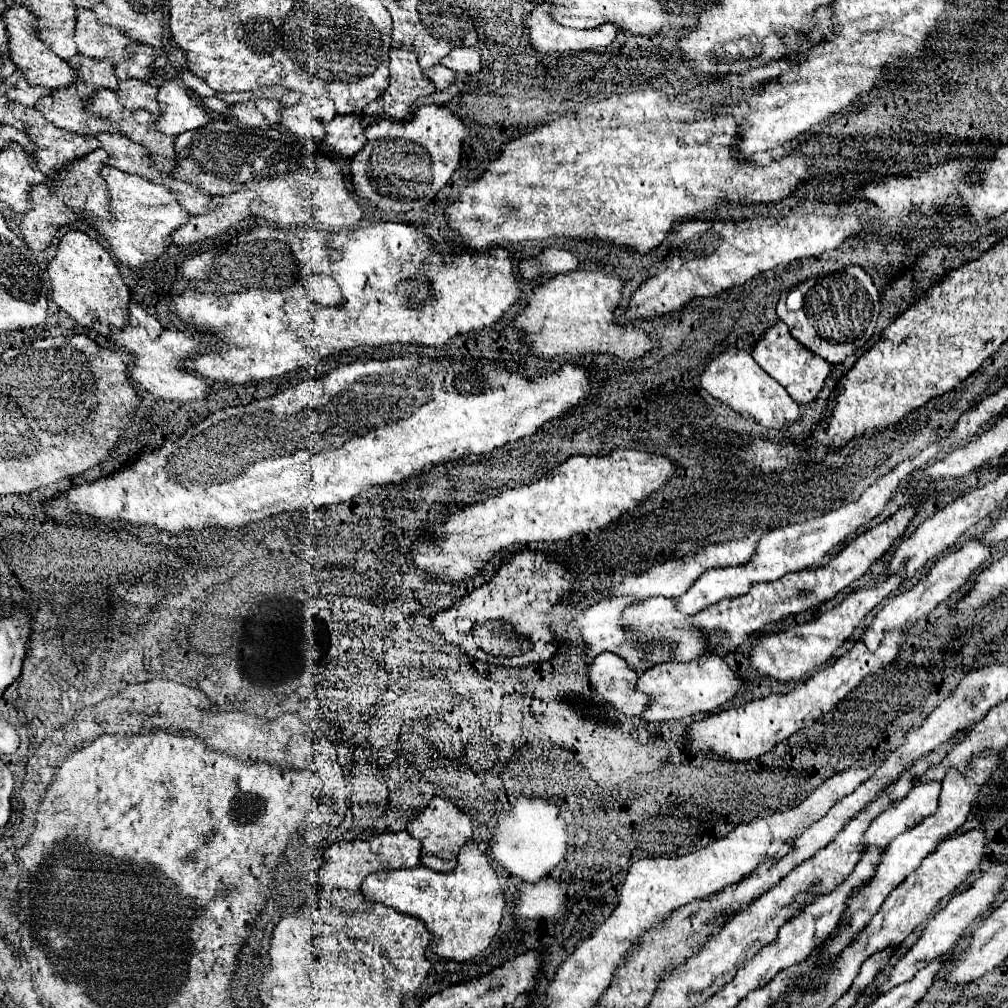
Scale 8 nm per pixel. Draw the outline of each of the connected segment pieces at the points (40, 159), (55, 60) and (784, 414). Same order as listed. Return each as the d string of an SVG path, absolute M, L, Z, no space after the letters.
M10 101L10 109L16 109L16 117L20 117L24 111L24 131L32 131L32 141L36 145L34 161L38 169L44 171L44 175L48 177L54 177L62 165L72 163L100 147L96 137L58 129L34 111L28 119L26 109L18 101Z
M6 7L2 11L2 19L4 19L6 31L8 31L10 59L16 63L16 69L24 75L28 85L32 85L32 87L42 85L48 89L58 89L58 87L64 87L64 85L76 81L76 71L72 71L68 67L68 63L64 59L60 59L44 41L36 39L36 33L32 31L32 25L36 23L36 19L32 19L30 11L24 11L24 7Z
M728 349L718 355L702 375L702 387L714 397L734 409L738 415L750 417L760 423L764 429L786 431L792 423L800 419L800 407L792 401L792 397L762 371L760 365L752 361L752 355L746 351Z

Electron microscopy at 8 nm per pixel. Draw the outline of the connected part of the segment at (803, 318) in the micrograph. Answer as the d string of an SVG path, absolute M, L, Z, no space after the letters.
M846 267L844 271L814 277L800 283L796 289L802 293L802 307L798 311L788 309L790 291L786 291L780 297L776 313L780 321L790 327L792 337L812 353L836 365L874 339L876 319L880 313L880 295L862 267Z

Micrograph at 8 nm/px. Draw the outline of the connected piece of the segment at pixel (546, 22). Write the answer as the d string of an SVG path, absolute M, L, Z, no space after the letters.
M536 3L528 15L528 43L538 53L554 55L554 53L564 53L564 51L596 51L596 49L600 51L608 47L614 39L616 39L616 29L608 27L608 23L596 29L568 29L568 27L556 25L552 23L552 17L548 15L548 5L542 5L542 3Z

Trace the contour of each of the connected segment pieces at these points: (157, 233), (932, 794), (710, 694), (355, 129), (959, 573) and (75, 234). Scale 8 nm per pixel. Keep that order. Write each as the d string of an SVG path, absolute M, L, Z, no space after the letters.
M104 167L100 175L106 181L110 193L108 211L112 219L110 221L86 219L86 221L110 243L114 255L124 265L140 269L146 261L154 261L158 255L166 251L166 247L170 245L170 233L180 225L184 225L190 215L176 203L176 197L164 185L150 183L136 175L124 175L114 167Z
M924 783L914 785L908 797L896 805L892 805L888 811L878 815L870 829L866 831L866 847L880 845L886 847L896 835L902 831L912 829L916 823L926 819L938 809L938 795L942 785L940 783Z
M708 655L688 663L656 665L638 679L638 687L652 697L652 707L644 711L642 717L646 721L666 721L712 713L726 701L734 699L736 693L744 687L744 681L732 667L728 667L728 663L720 655Z
M354 115L336 117L326 125L324 143L332 149L332 153L338 153L342 157L354 157L364 147L362 131L366 125L366 121Z
M968 539L960 549L948 553L946 557L938 559L930 571L926 573L926 577L922 581L918 581L918 585L914 585L912 589L898 593L894 597L888 599L888 603L878 611L878 615L874 617L874 621L866 627L864 631L864 643L870 651L874 651L884 635L886 629L904 629L908 623L918 621L920 617L928 615L938 603L942 603L946 597L950 597L954 591L958 591L968 579L970 575L984 563L990 559L990 549L988 545L984 545L980 539Z
M68 231L60 243L56 257L48 265L54 303L64 309L78 325L108 337L110 327L126 327L130 321L130 291L124 285L110 253L82 231Z

